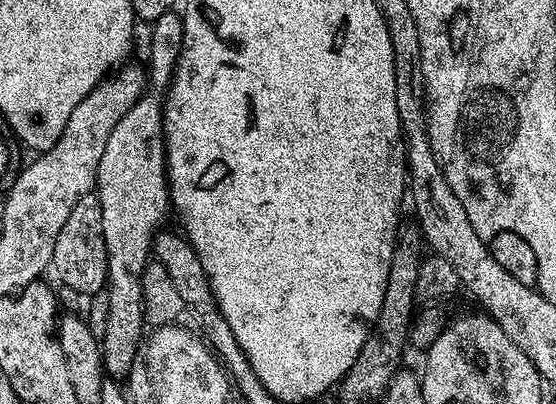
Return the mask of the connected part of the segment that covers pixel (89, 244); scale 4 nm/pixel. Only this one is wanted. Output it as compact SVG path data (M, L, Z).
M90 193L75 201L75 209L67 216L63 229L55 241L55 253L51 264L52 270L73 291L81 295L93 295L96 291L104 292L107 287L107 249L103 241L103 213L99 209L96 194Z

